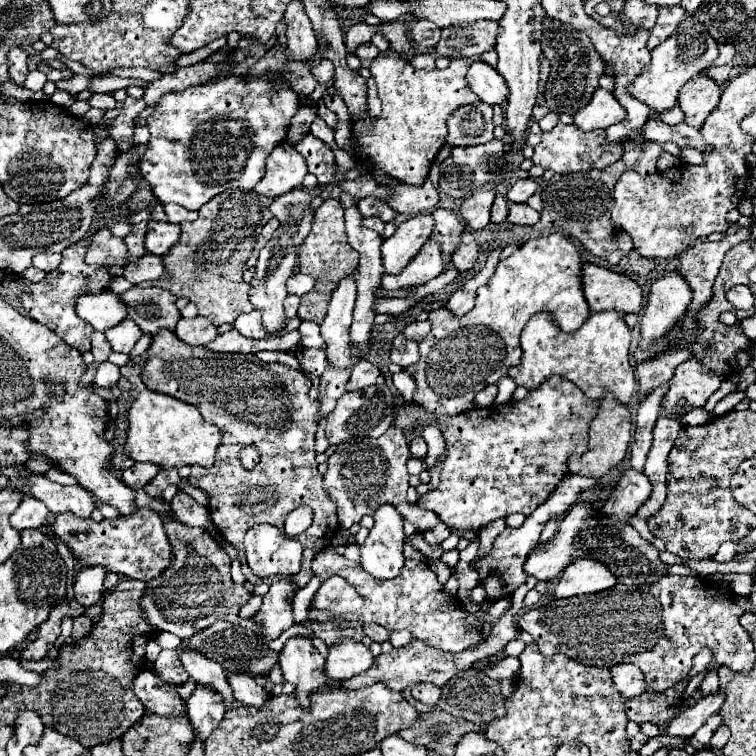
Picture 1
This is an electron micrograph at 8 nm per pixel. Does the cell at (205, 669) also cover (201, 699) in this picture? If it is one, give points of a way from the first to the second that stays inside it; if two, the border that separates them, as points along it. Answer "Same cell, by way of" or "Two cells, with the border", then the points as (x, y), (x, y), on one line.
Two cells, with the border (198, 686), (206, 687), (208, 690), (214, 691), (216, 694), (219, 694), (226, 711)

